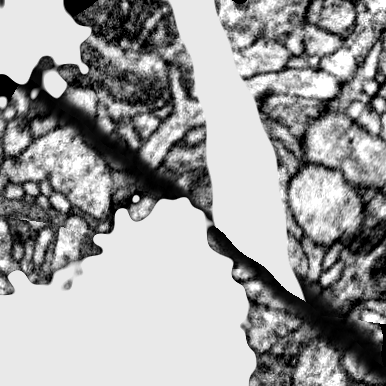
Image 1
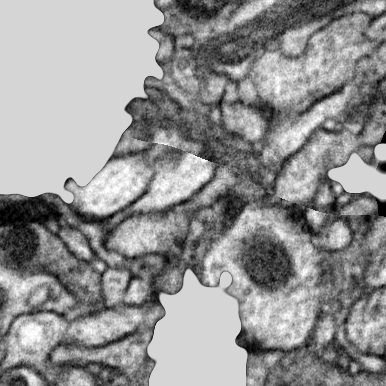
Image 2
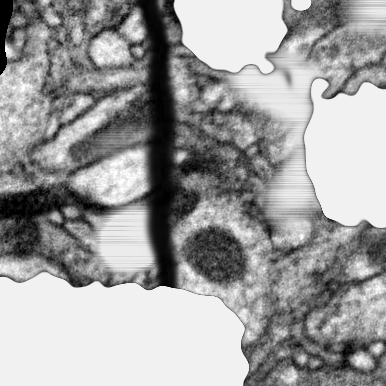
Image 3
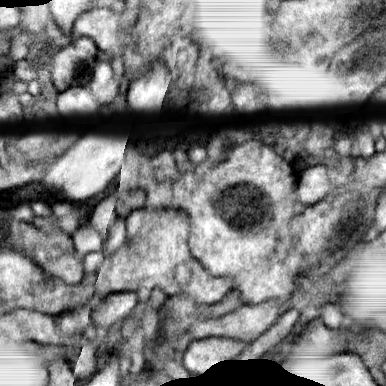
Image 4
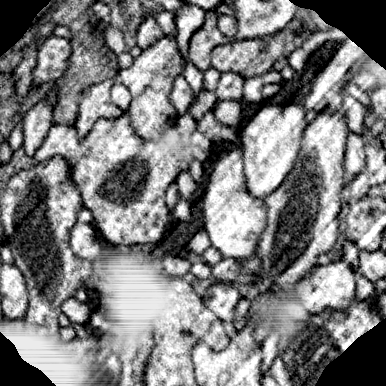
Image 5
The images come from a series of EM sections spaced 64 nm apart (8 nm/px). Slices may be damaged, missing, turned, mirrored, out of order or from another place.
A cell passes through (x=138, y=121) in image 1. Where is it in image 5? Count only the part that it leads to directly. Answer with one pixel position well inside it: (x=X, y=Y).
(x=220, y=298)

